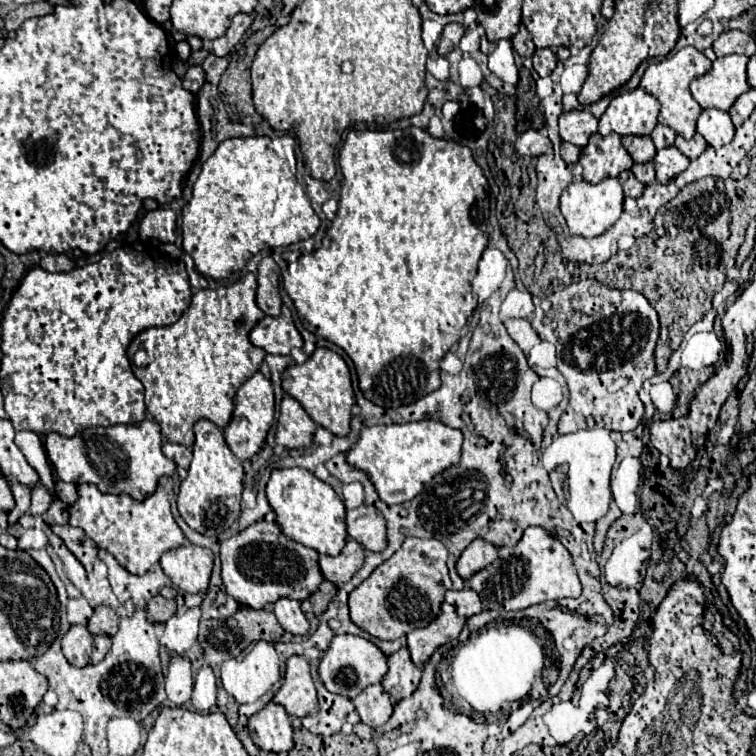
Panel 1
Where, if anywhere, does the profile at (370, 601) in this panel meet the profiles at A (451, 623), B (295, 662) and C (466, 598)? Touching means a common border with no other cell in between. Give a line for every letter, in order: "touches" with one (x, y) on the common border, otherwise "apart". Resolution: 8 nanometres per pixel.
A: touches (430, 622)
B: apart
C: touches (445, 593)

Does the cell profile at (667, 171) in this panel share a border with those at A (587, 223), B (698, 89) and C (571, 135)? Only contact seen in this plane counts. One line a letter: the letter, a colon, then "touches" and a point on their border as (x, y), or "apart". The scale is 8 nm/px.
A: apart
B: apart
C: apart

